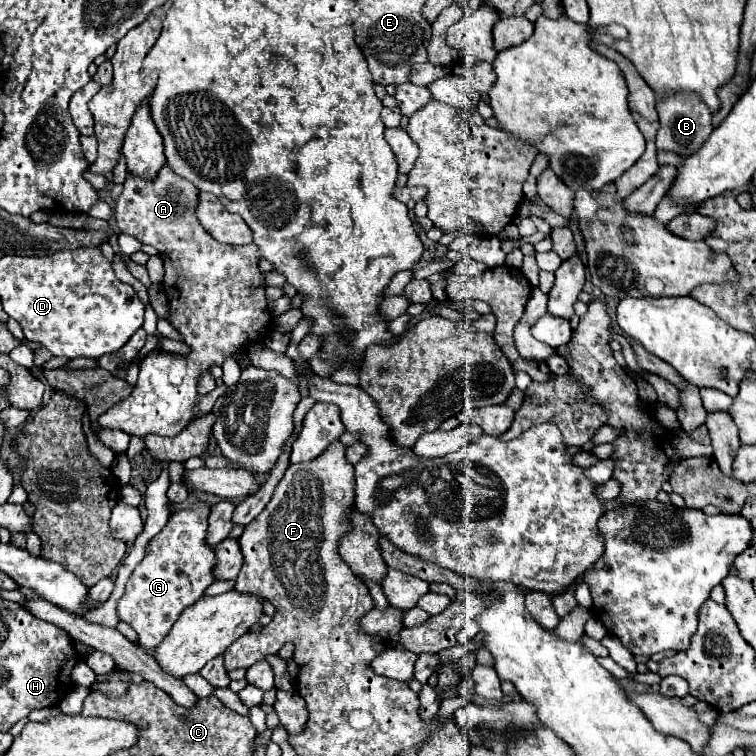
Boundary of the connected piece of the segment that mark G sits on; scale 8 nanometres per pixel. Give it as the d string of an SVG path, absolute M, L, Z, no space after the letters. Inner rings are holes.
M196 503L190 509L174 513L168 525L148 543L148 555L140 561L126 583L126 591L118 601L118 617L138 633L138 643L144 649L158 647L180 613L194 605L204 595L206 587L214 583L214 549L204 541L208 513L210 509L206 503Z

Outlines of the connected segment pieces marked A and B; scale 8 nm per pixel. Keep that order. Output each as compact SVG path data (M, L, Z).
M168 165L160 169L154 179L142 179L134 173L128 173L124 181L122 195L114 207L114 219L122 233L134 235L140 243L152 245L158 251L158 257L164 261L164 293L168 297L168 323L182 335L182 341L190 347L188 355L154 351L140 363L140 375L136 387L132 389L130 397L122 399L106 413L98 417L100 427L120 429L128 435L144 437L148 433L156 433L162 437L176 437L186 425L194 419L194 407L198 403L198 379L204 371L210 371L214 365L222 365L226 357L234 355L238 349L250 349L256 343L264 343L272 333L272 313L266 303L266 281L264 271L260 271L260 249L250 243L242 247L218 243L208 231L202 229L200 221L196 219L196 205L198 205L200 191L186 181L184 177L176 175Z
M670 93L666 97L656 99L656 111L660 117L660 129L656 135L656 147L662 151L674 151L674 153L684 153L692 155L696 153L702 143L710 137L712 133L712 111L696 93Z

